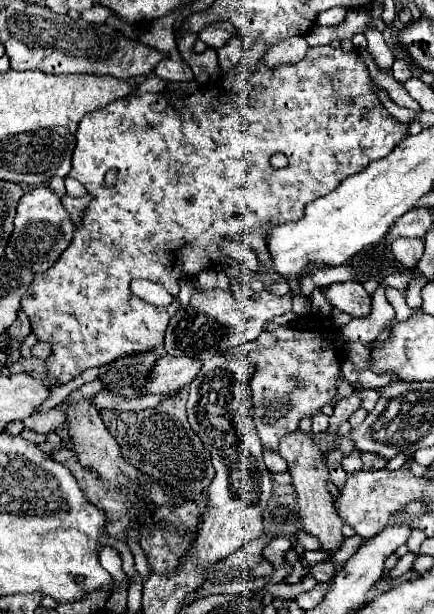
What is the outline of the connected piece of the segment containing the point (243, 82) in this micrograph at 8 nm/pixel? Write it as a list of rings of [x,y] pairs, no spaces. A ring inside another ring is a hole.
[[[312,46],[312,48],[308,48],[306,56],[296,64],[280,64],[278,68],[268,68],[260,60],[252,74],[242,72],[240,66],[236,64],[226,72],[226,76],[222,76],[222,80],[218,84],[212,84],[212,86],[202,88],[202,90],[194,90],[192,94],[168,96],[166,98],[164,94],[146,92],[146,94],[140,94],[140,96],[126,96],[122,100],[116,100],[116,102],[100,108],[100,110],[94,110],[94,112],[86,114],[80,120],[80,126],[78,126],[76,150],[74,150],[72,170],[70,170],[68,177],[78,180],[86,188],[86,192],[92,196],[92,202],[88,204],[88,208],[84,212],[82,224],[76,226],[76,234],[74,234],[68,250],[64,250],[64,254],[56,260],[56,266],[52,266],[52,270],[34,276],[32,286],[28,286],[28,290],[24,292],[24,298],[20,300],[22,310],[28,314],[28,318],[32,322],[34,334],[40,340],[52,344],[52,356],[48,358],[48,374],[54,376],[58,382],[68,382],[88,368],[112,364],[114,360],[124,358],[128,354],[140,354],[140,352],[154,350],[156,346],[162,346],[164,330],[168,328],[170,318],[180,308],[180,302],[176,300],[176,296],[180,292],[180,280],[186,280],[186,278],[192,280],[202,270],[214,270],[216,266],[220,266],[228,258],[220,248],[220,244],[224,240],[242,242],[242,234],[248,234],[252,230],[260,230],[262,238],[266,240],[268,234],[272,232],[272,226],[278,226],[282,222],[300,220],[304,216],[304,208],[306,208],[308,202],[332,192],[344,178],[364,170],[374,158],[388,156],[388,152],[392,148],[396,148],[398,142],[404,140],[404,136],[408,136],[408,124],[398,122],[382,106],[382,102],[378,98],[378,92],[380,92],[380,86],[376,86],[374,80],[370,78],[368,66],[362,62],[358,50],[354,50],[354,48],[352,50],[342,50],[342,48],[332,48],[332,46]],[[276,152],[282,152],[288,158],[286,168],[274,170],[270,166],[270,156],[276,154]],[[110,168],[118,170],[116,186],[106,186],[104,184],[104,174]],[[134,278],[144,278],[144,280],[162,284],[172,294],[174,302],[168,304],[168,306],[154,306],[154,304],[144,302],[142,298],[138,298],[130,290],[130,282]]]

